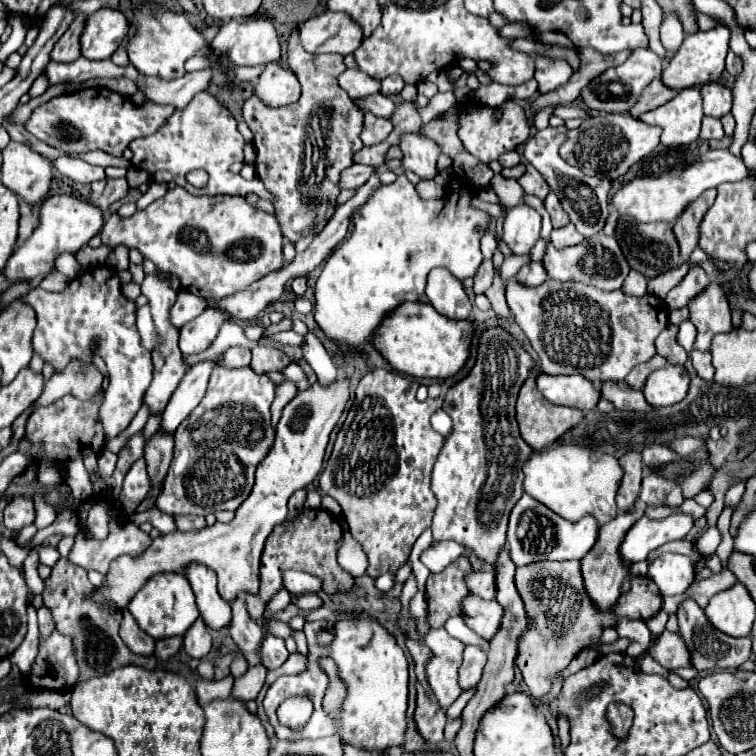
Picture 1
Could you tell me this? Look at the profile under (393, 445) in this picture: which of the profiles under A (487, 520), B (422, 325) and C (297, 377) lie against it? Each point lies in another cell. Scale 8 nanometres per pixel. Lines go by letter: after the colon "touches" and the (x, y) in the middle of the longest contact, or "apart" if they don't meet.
A: touches (430, 484)
B: touches (402, 373)
C: apart

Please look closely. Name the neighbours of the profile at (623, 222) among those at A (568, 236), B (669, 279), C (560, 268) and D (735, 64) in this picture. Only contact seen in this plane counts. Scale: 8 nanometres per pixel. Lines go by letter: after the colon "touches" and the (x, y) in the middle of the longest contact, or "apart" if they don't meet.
A: apart
B: touches (665, 272)
C: touches (622, 252)
D: apart

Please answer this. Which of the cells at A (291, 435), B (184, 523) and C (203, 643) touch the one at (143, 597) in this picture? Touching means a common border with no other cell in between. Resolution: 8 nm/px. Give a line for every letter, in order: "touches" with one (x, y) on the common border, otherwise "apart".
A: touches (152, 576)
B: apart
C: touches (191, 626)

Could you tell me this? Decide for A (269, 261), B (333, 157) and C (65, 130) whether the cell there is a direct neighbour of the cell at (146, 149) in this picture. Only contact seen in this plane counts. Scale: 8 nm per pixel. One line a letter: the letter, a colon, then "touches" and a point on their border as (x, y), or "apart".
A: touches (208, 195)
B: touches (265, 188)
C: touches (153, 132)

